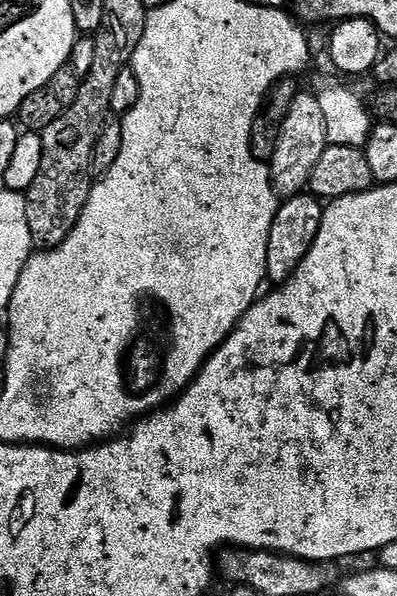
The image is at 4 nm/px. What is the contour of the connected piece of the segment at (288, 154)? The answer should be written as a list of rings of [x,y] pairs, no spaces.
[[[315,94],[297,95],[294,105],[290,105],[290,113],[282,125],[282,133],[278,137],[278,149],[274,153],[270,170],[272,187],[277,196],[291,197],[299,195],[312,182],[315,166],[322,158],[322,153],[329,147],[326,135],[326,120]]]

